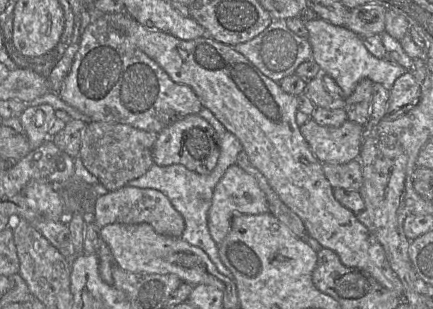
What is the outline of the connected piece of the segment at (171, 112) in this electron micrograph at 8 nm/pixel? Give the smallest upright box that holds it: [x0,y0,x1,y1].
[58,16,203,133]

